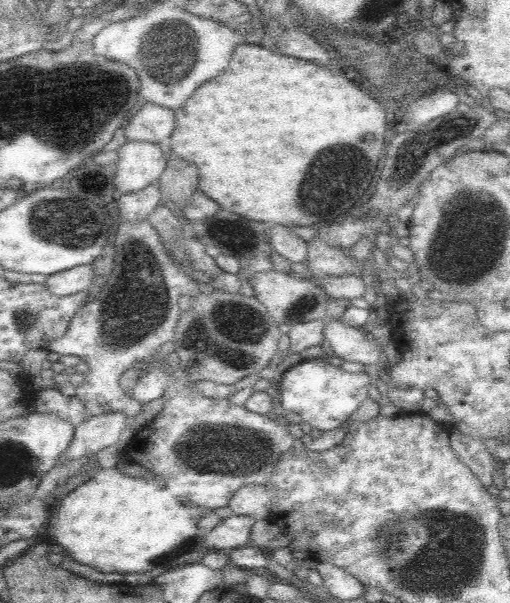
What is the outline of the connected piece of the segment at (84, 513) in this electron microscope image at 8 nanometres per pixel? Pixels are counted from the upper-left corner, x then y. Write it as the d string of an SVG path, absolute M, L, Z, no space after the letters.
M118 465L118 471L116 469L110 469L110 471L100 471L96 477L92 477L80 485L77 489L74 489L72 492L67 493L65 496L61 497L56 501L58 509L56 513L52 513L53 528L52 534L54 535L54 542L59 545L60 549L64 550L69 556L78 561L78 563L89 565L94 569L98 569L104 573L142 573L142 571L156 571L162 567L168 567L168 563L172 563L172 566L176 567L177 565L194 563L198 562L199 559L206 553L206 544L204 541L205 531L198 528L196 521L190 515L190 508L188 504L181 500L181 503L178 503L176 496L172 493L168 493L166 487L160 487L156 481L144 481L144 479L136 479L136 477L130 477L126 474L120 472L120 465Z

